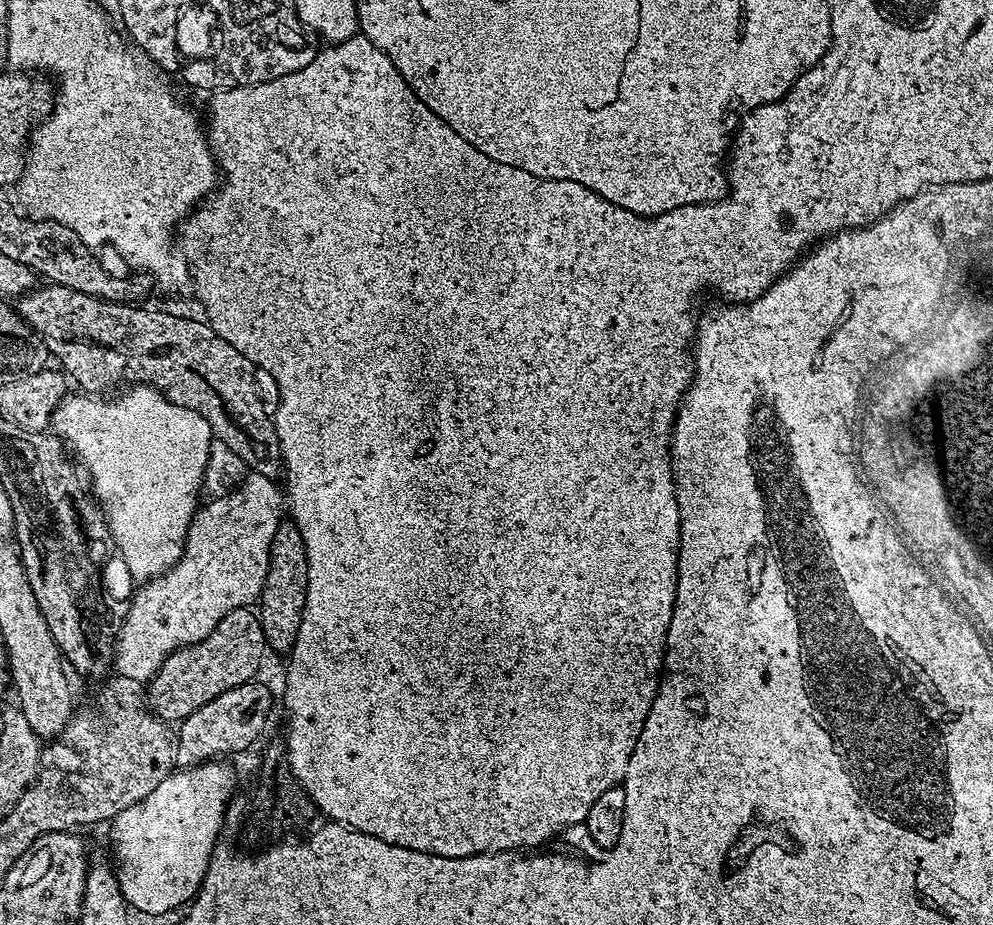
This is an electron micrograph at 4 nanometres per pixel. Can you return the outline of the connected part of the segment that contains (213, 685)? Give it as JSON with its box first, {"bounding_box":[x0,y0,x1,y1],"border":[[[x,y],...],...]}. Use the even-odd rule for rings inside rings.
{"bounding_box":[146,607,266,722],"border":[[[251,607],[230,610],[218,622],[216,629],[202,642],[180,648],[169,656],[146,688],[146,700],[151,711],[165,722],[182,722],[194,710],[206,706],[218,694],[255,681],[256,671],[264,660],[266,641],[260,617]]]}

